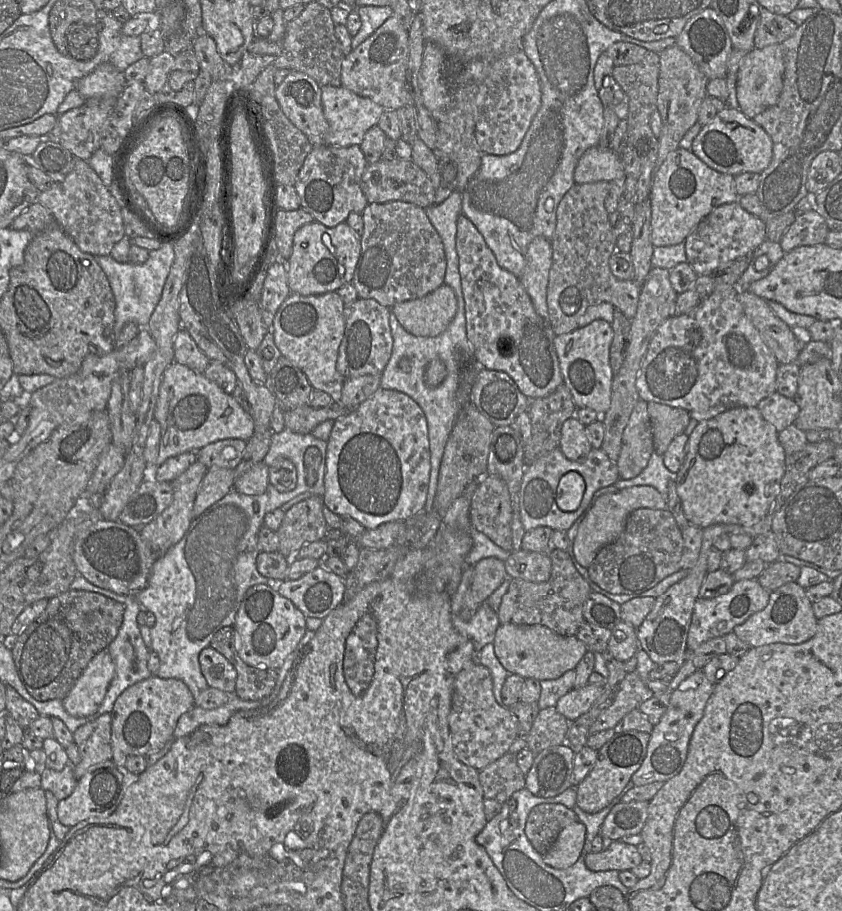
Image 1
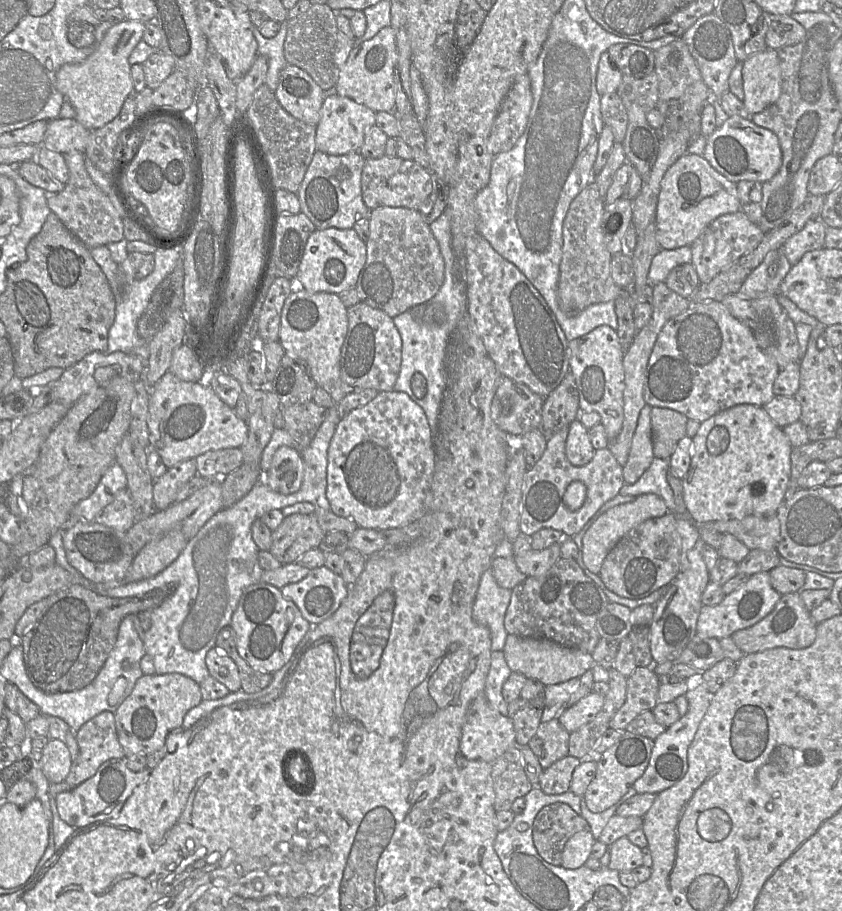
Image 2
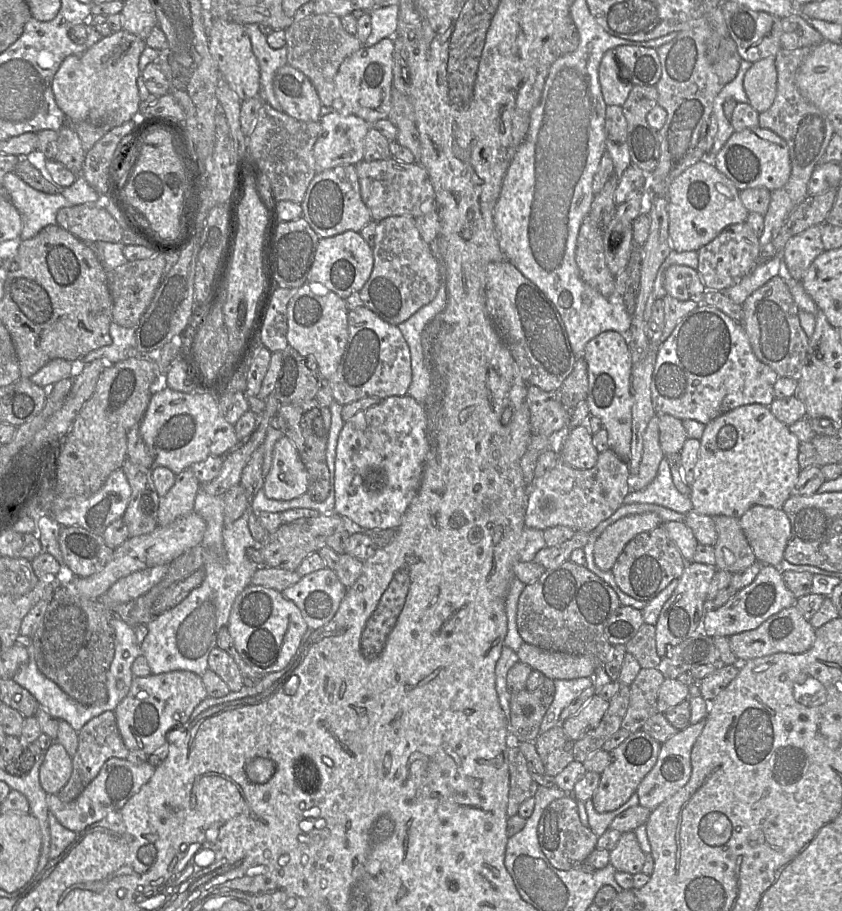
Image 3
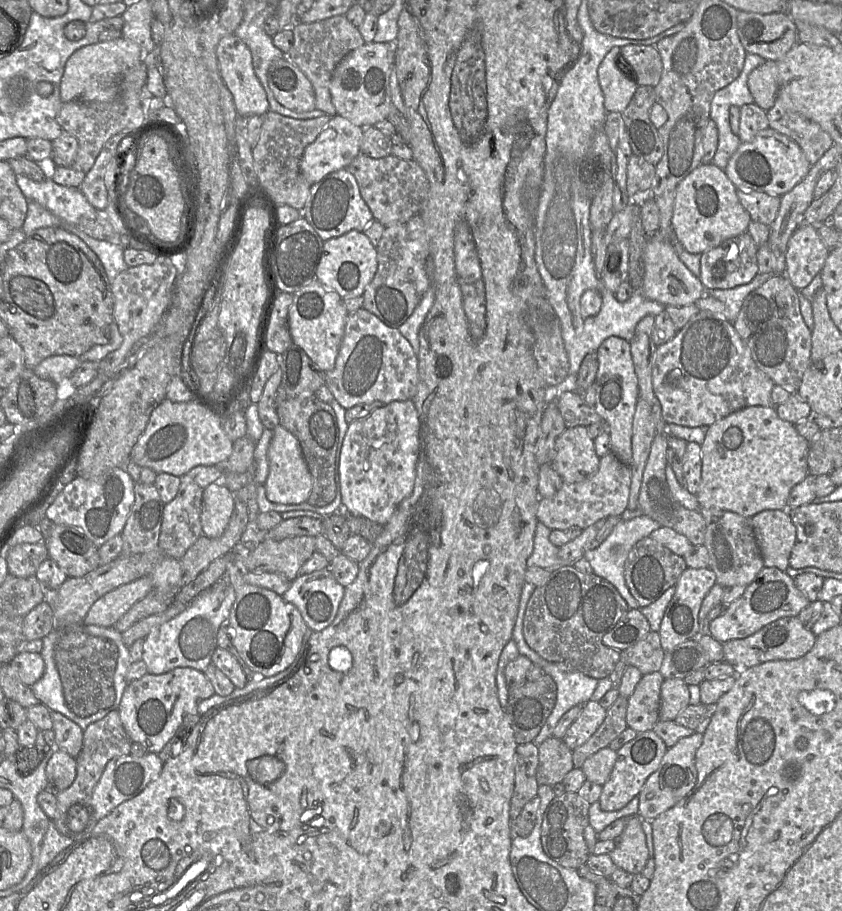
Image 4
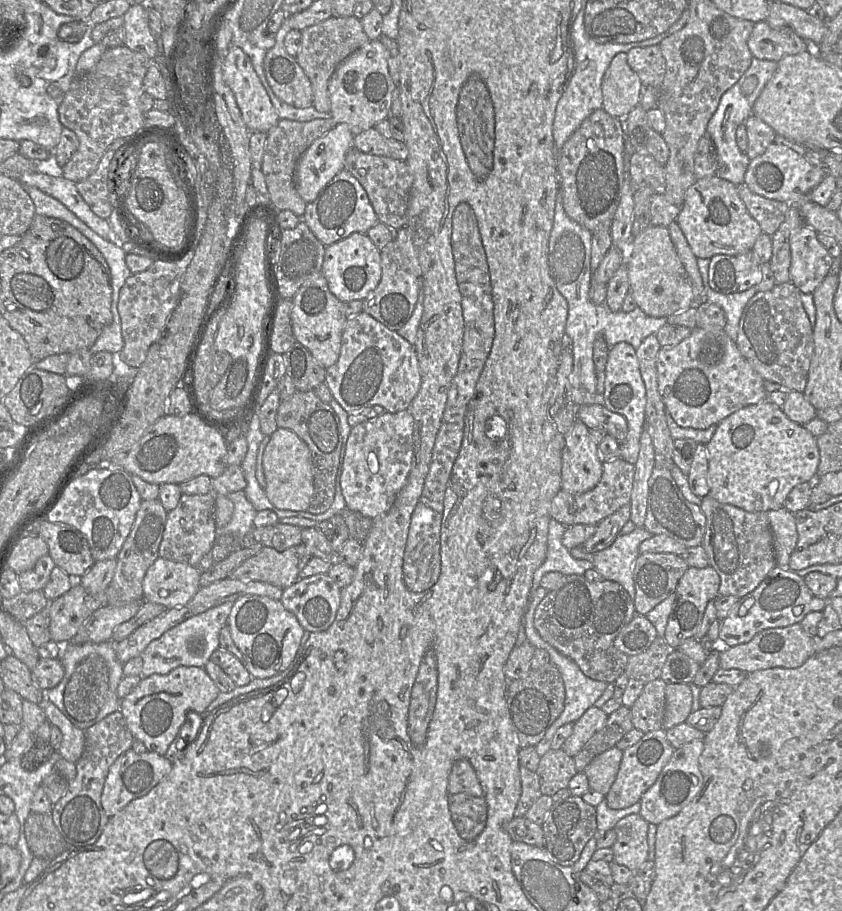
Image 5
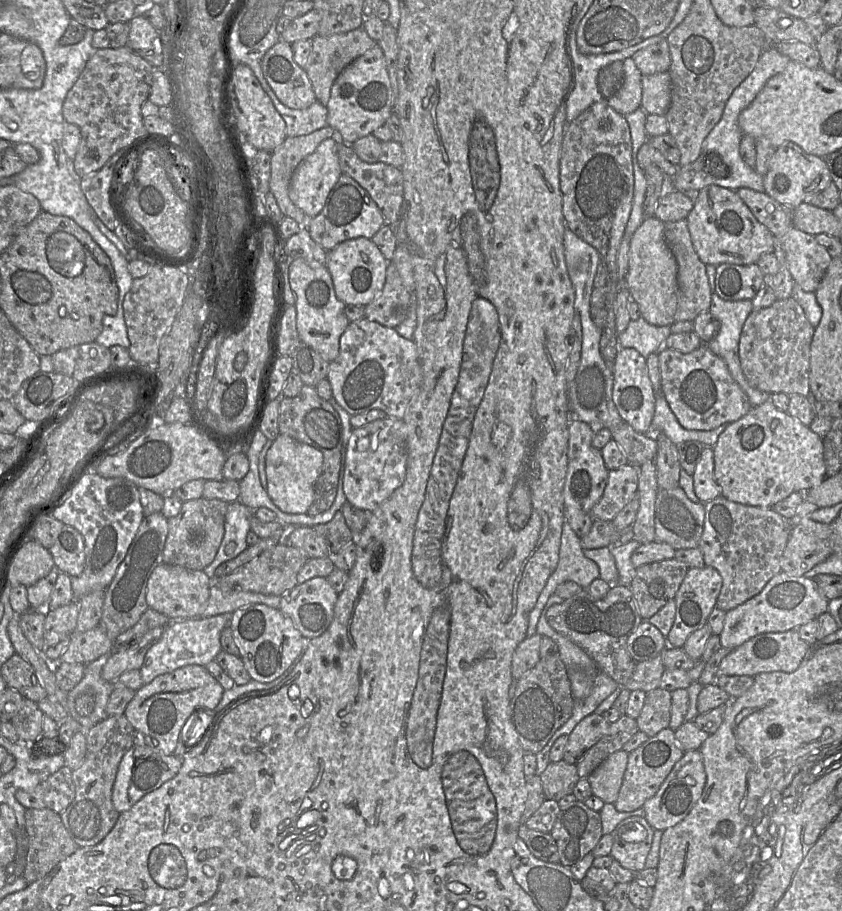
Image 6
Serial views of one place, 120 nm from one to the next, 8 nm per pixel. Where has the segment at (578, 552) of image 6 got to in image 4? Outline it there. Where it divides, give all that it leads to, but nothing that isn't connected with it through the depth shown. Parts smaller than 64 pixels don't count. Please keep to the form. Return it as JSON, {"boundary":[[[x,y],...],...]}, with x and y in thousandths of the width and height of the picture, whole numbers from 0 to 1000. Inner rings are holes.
{"boundary":[[[639,572],[634,587],[633,605],[626,614],[626,622],[659,626],[671,620],[681,620],[681,618],[671,618],[664,613],[664,602],[652,593],[653,585],[654,581]]]}

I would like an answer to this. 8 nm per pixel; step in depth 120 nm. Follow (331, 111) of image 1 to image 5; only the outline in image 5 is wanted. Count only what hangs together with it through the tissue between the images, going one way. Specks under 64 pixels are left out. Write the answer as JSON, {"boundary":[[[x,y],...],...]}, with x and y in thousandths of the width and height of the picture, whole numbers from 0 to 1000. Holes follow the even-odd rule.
{"boundary":[[[401,135],[376,151],[357,170],[350,186],[350,204],[363,223],[372,222],[386,204],[407,186],[412,167],[419,161],[420,147],[410,135]]]}

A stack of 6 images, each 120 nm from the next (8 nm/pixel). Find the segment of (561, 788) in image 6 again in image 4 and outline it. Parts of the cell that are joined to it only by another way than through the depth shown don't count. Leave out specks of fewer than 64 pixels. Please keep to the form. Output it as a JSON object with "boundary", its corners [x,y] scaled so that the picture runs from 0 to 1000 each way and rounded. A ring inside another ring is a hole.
{"boundary":[[[654,808],[639,819],[639,842],[635,853],[640,862],[657,863],[666,859],[681,843],[679,823],[667,811]]]}

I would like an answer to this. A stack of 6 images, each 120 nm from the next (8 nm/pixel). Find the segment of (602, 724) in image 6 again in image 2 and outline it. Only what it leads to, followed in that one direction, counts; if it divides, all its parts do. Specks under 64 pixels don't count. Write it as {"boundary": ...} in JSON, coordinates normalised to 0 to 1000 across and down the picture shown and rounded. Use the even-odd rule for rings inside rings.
{"boundary":[[[702,759],[695,765],[678,775],[670,776],[663,789],[666,796],[676,804],[688,800],[705,789],[716,776],[719,763]]]}

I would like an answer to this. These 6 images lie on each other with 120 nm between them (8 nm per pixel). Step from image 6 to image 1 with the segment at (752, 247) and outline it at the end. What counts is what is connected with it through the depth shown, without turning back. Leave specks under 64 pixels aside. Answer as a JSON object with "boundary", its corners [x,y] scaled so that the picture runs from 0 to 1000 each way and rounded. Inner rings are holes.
{"boundary":[[[821,165],[797,167],[776,193],[773,222],[773,265],[777,271],[814,267],[824,250],[849,228],[878,221],[872,193],[853,189]]]}

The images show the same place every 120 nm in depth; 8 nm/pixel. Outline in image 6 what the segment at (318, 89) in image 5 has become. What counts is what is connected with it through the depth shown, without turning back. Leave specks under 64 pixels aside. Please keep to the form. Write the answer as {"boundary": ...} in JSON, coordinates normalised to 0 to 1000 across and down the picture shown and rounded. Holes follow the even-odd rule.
{"boundary":[[[431,29],[411,36],[392,40],[375,38],[369,46],[371,55],[360,76],[371,91],[376,111],[386,116],[391,112],[394,93],[403,81],[423,64],[448,48],[448,45],[437,38]]]}

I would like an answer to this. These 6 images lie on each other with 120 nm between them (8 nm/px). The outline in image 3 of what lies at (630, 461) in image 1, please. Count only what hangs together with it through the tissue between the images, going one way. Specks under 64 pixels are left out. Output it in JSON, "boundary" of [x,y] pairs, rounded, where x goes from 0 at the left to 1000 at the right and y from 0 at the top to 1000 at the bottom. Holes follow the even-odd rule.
{"boundary":[[[778,456],[771,462],[764,476],[764,496],[757,521],[749,523],[747,518],[747,535],[760,539],[768,535],[779,524],[783,509],[789,497],[783,484],[783,460]]]}

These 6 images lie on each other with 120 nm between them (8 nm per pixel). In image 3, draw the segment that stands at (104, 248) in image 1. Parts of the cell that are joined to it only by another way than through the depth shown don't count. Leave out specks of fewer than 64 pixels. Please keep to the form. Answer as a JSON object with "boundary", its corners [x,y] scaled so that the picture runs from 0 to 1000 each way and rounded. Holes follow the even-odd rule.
{"boundary":[[[83,138],[69,144],[68,168],[64,176],[75,180],[89,192],[97,191],[102,167],[93,147]],[[94,224],[68,233],[68,246],[102,267],[145,265],[146,252],[120,224]]]}

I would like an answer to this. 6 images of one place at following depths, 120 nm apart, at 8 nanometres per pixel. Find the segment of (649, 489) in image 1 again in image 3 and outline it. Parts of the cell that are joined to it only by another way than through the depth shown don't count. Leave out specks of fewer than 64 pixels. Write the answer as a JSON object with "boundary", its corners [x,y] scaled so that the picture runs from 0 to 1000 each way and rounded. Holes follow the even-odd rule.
{"boundary":[[[778,563],[739,568],[723,576],[709,591],[704,608],[710,623],[726,626],[742,598],[757,586],[781,578],[787,573]]]}

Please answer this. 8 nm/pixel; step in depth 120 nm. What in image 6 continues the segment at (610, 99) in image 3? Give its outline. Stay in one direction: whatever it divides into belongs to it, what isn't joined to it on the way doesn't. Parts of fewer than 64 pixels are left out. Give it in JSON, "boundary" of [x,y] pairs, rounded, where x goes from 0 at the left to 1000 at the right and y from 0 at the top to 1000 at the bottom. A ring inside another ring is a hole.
{"boundary":[[[752,64],[741,66],[741,90],[738,98],[721,113],[739,126],[746,126],[761,117],[764,82]]]}

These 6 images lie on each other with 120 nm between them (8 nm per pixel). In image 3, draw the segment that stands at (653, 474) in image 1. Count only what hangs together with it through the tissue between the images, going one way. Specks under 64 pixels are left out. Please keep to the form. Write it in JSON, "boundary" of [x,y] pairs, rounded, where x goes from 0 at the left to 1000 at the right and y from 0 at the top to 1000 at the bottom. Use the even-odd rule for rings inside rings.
{"boundary":[[[791,502],[785,505],[777,527],[760,539],[748,538],[740,552],[780,553],[810,564],[823,559],[819,546],[809,542],[802,535]]]}

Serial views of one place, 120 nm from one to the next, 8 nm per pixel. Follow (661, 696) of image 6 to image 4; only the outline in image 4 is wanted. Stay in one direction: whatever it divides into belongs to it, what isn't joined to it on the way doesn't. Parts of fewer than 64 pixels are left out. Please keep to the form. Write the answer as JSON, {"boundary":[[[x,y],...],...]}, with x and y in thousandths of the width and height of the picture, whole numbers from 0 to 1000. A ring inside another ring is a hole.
{"boundary":[[[784,737],[762,742],[752,761],[745,766],[743,793],[747,799],[761,805],[776,801],[784,790],[784,762],[789,743]]]}

